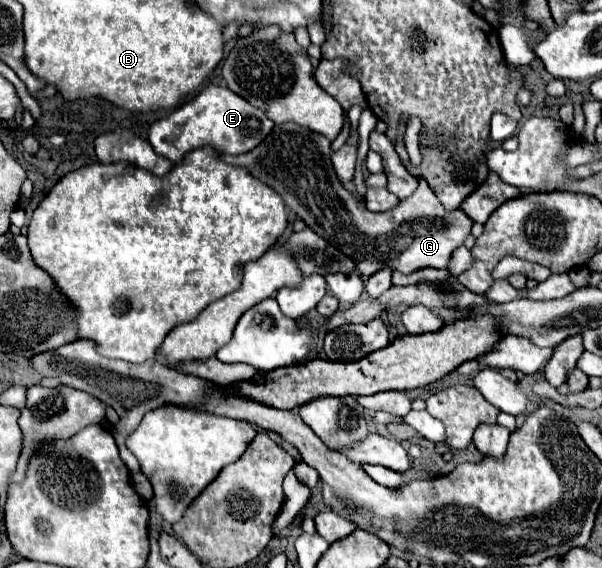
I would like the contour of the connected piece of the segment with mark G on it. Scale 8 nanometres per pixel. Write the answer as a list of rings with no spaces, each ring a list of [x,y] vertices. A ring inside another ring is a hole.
[[[295,123],[275,125],[269,137],[253,151],[235,157],[221,155],[221,161],[245,167],[253,177],[275,189],[309,229],[325,237],[329,245],[337,245],[341,253],[349,253],[357,261],[357,271],[365,277],[383,267],[405,275],[425,267],[445,269],[451,253],[471,233],[473,221],[461,209],[445,211],[423,177],[419,177],[417,191],[395,209],[385,213],[367,211],[363,199],[341,185],[331,163],[331,141]]]

